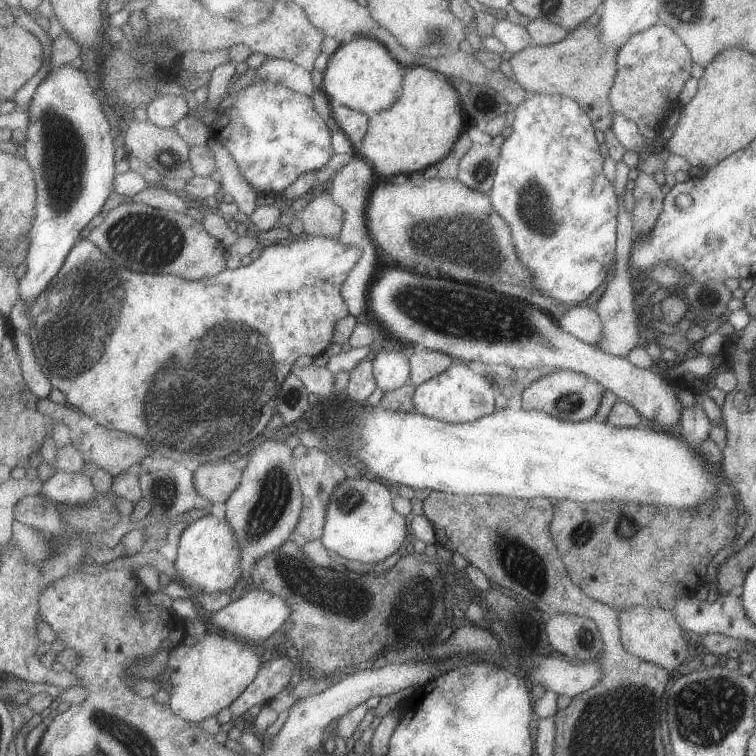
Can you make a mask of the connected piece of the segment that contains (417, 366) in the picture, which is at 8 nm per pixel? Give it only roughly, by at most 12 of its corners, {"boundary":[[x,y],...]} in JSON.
{"boundary":[[426,348],[412,352],[417,387],[450,370],[452,355]]}

